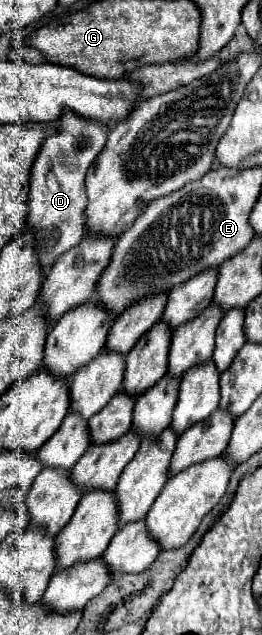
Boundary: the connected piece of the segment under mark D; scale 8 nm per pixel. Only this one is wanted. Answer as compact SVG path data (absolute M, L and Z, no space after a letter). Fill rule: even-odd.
M62 114L58 120L58 134L46 138L30 174L30 202L28 226L36 232L36 252L42 268L50 270L58 256L76 246L86 232L86 192L84 176L108 140L108 126L102 122L86 122L74 114ZM78 138L86 138L86 146L78 146Z

